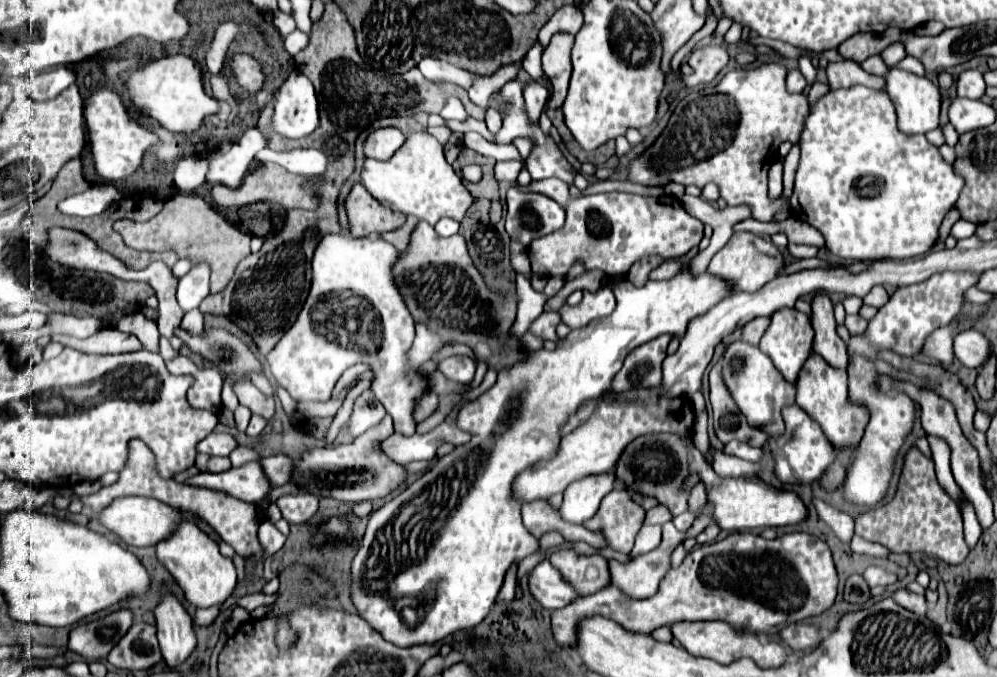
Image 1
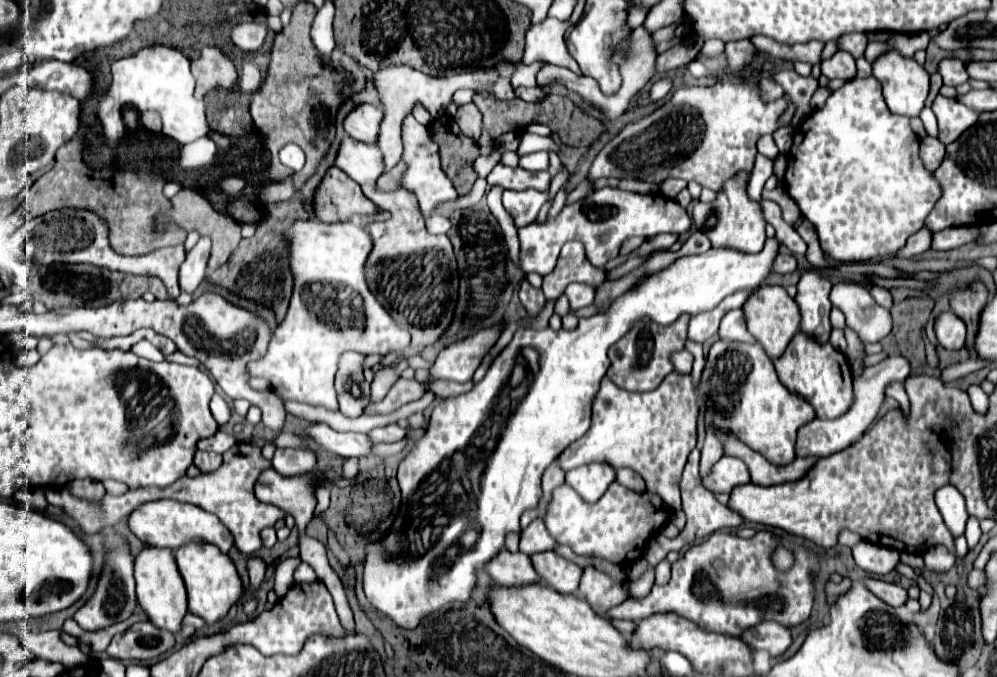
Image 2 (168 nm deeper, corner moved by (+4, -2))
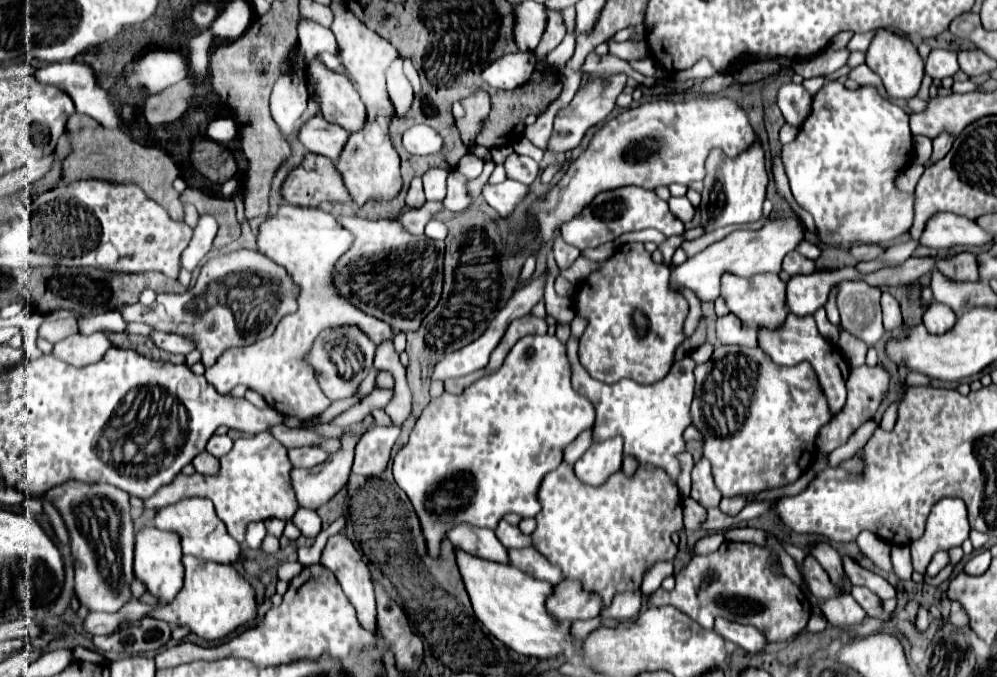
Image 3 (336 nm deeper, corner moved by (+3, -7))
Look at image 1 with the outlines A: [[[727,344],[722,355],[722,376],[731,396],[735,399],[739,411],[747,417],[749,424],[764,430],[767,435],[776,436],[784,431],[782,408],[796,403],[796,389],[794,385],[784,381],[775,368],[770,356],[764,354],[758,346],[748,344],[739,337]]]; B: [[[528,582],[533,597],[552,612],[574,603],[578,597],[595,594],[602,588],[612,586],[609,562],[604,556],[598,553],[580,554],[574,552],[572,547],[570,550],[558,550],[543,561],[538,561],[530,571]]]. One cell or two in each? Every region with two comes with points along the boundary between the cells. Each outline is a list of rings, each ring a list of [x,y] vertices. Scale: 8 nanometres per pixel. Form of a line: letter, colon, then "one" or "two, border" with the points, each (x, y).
A: one
B: two, border (547, 559), (574, 587), (578, 596)

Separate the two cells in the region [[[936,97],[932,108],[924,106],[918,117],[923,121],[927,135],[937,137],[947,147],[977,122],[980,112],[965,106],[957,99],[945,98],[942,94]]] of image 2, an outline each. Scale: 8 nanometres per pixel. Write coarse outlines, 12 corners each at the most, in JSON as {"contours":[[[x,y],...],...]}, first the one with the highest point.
{"contours":[[[942,94],[932,104],[936,137],[947,147],[980,112]],[[924,106],[918,117],[928,136],[938,136],[932,108]]]}

